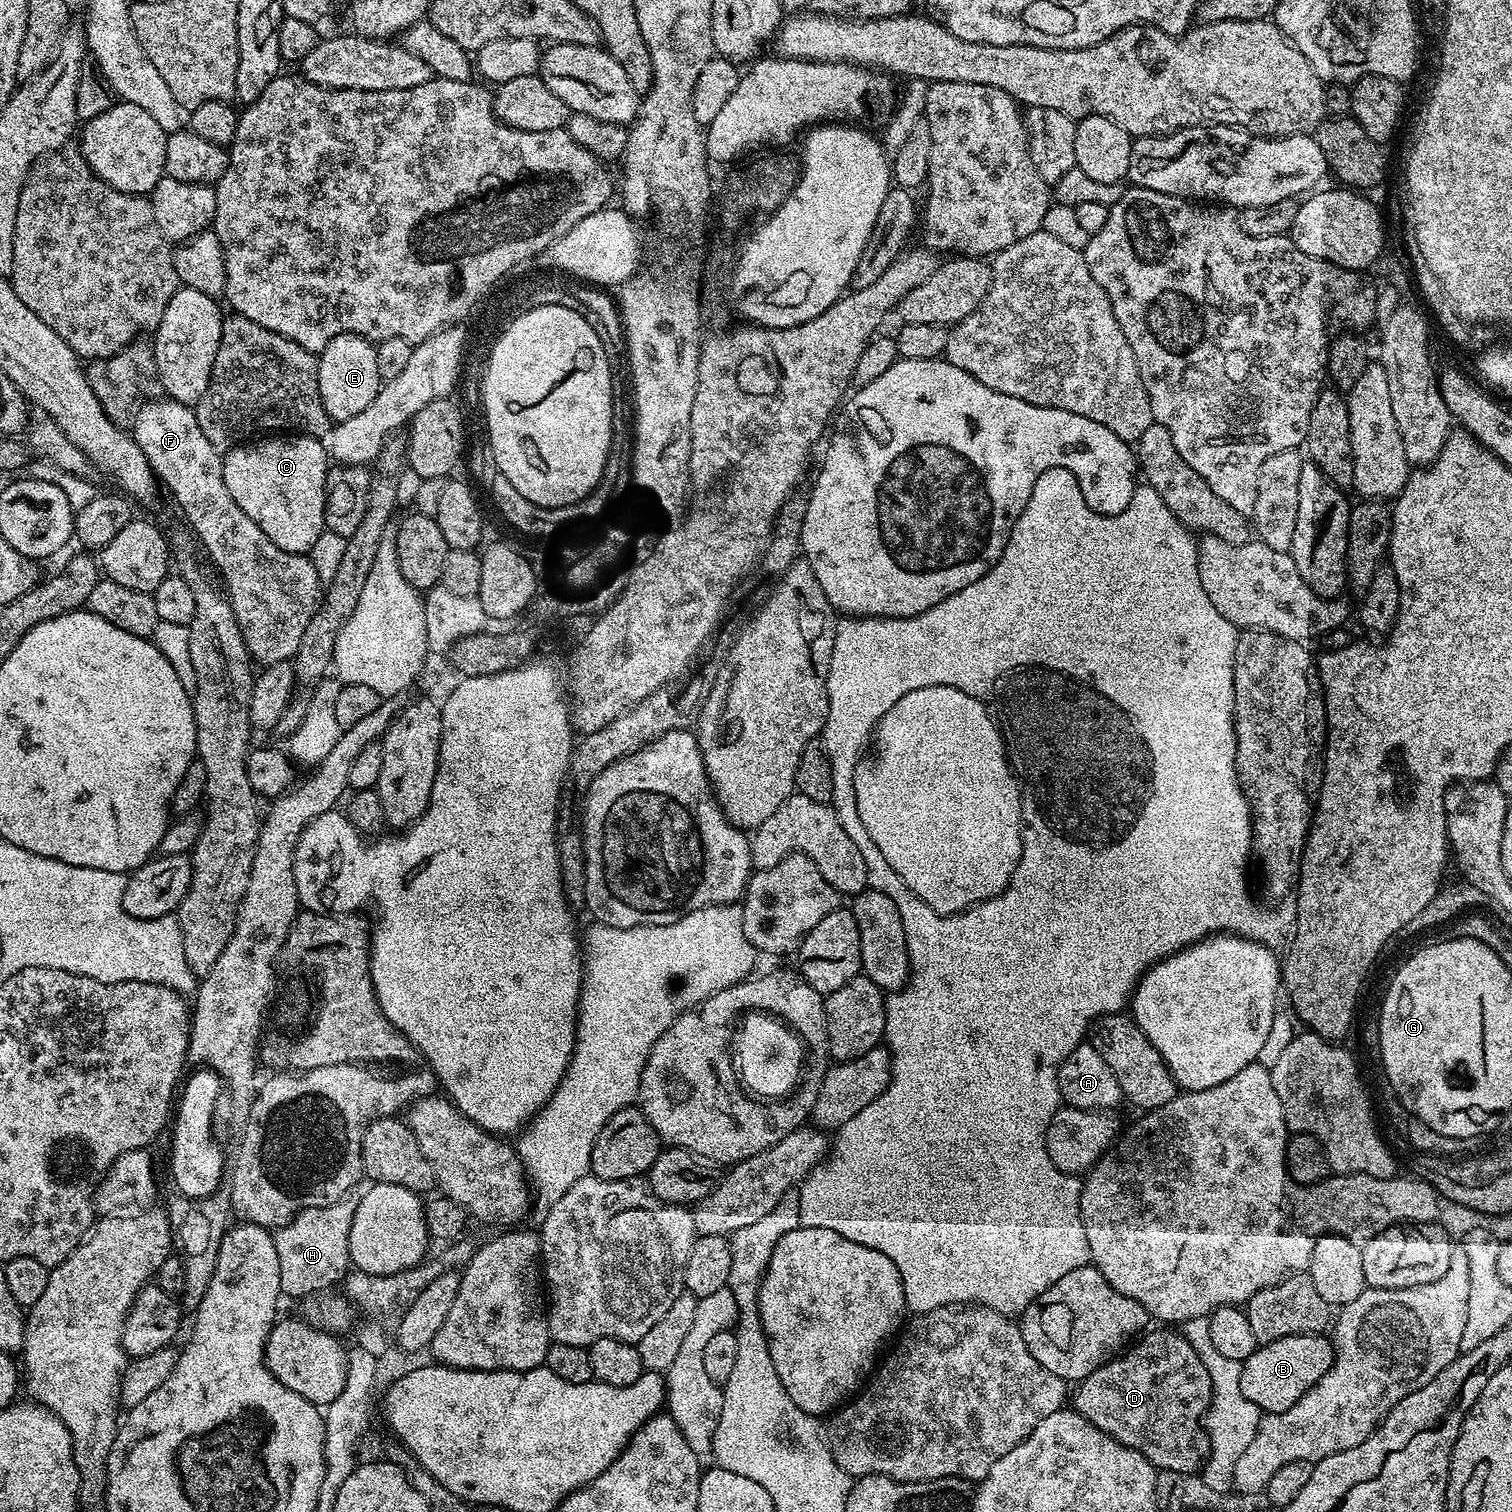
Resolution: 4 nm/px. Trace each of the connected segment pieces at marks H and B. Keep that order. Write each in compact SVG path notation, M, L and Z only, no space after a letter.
M353 1190L330 1206L308 1207L288 1224L275 1231L273 1240L278 1253L279 1286L283 1295L304 1298L327 1291L345 1279L351 1267L349 1234L362 1194Z
M1327 1335L1315 1336L1291 1336L1290 1338L1278 1338L1269 1344L1257 1346L1250 1358L1242 1361L1242 1394L1254 1402L1254 1406L1263 1409L1267 1404L1272 1406L1287 1406L1296 1404L1302 1394L1306 1394L1308 1388L1312 1388L1330 1370L1330 1366L1336 1358L1336 1350Z

